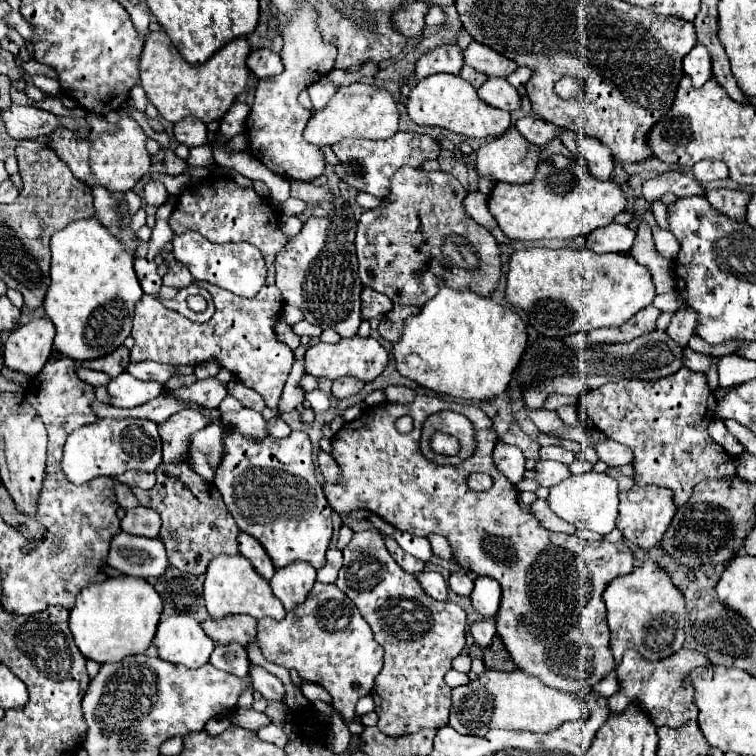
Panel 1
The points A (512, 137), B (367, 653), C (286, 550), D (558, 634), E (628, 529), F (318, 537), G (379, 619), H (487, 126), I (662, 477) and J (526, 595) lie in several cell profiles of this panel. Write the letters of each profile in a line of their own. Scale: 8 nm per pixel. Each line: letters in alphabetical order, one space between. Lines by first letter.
A
B
C F
D J
E
G
H
I

